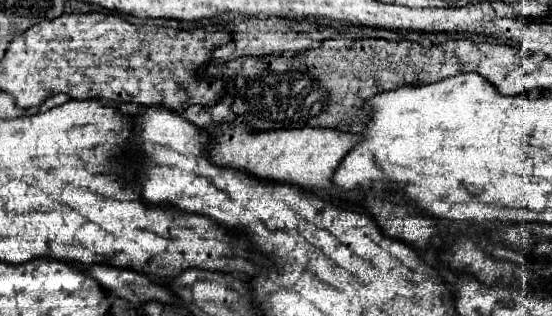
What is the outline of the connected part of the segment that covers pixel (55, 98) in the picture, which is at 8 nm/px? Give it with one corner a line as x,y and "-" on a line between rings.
52,92
52,94
44,100
44,104
40,104
40,110
38,110
38,112
46,112
46,110
50,110
52,106
66,104
68,100
70,100
70,96
68,96
68,94
62,94
62,92

